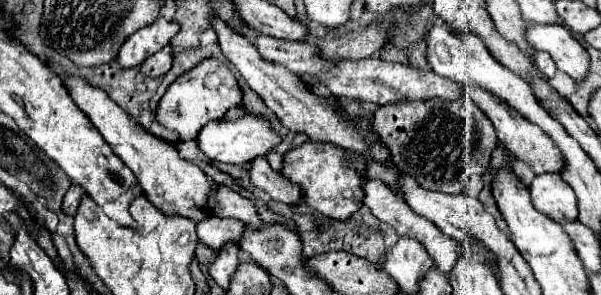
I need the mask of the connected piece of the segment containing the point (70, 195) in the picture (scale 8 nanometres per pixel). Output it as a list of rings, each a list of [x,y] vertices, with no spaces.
[[[71,186],[64,196],[62,210],[66,215],[75,216],[81,198],[85,195],[81,187]]]

